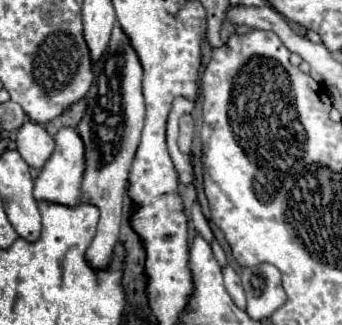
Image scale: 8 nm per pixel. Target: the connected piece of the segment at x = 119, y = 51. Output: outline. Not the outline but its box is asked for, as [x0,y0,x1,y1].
[76,27,146,271]

